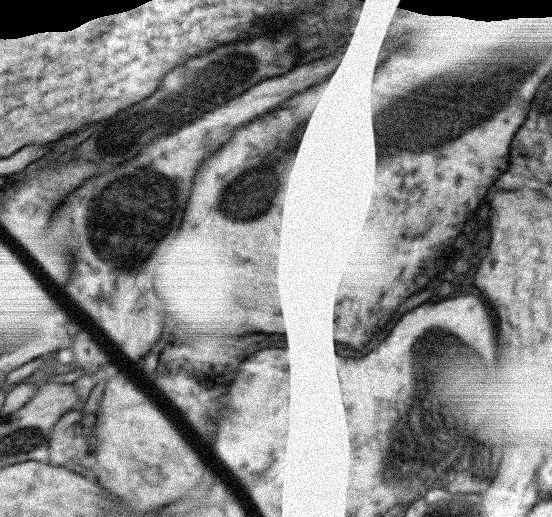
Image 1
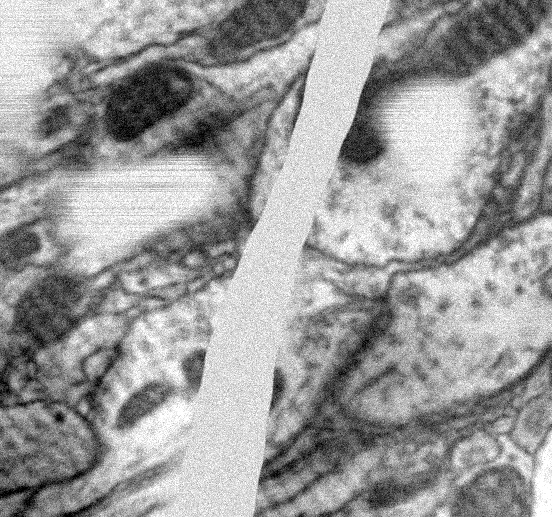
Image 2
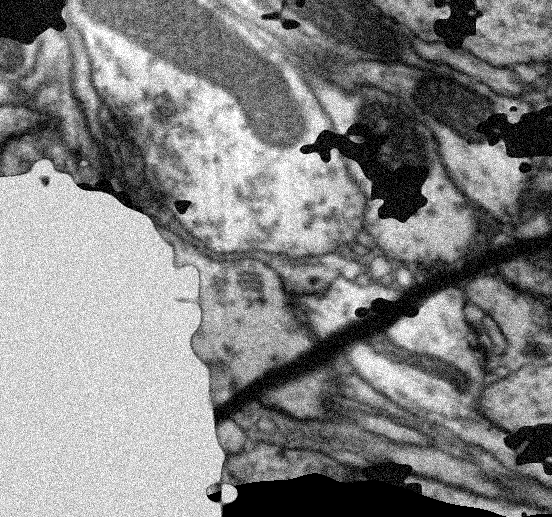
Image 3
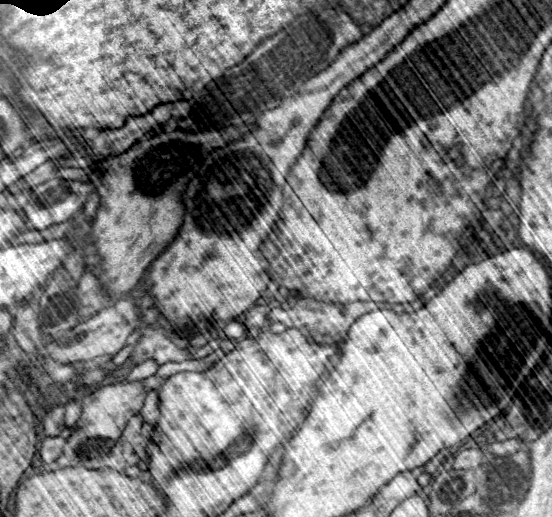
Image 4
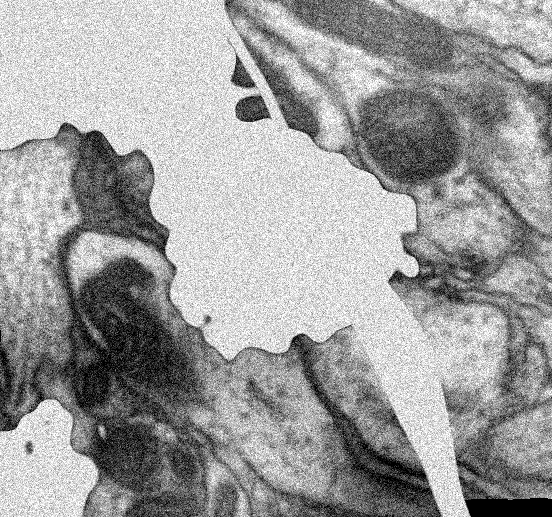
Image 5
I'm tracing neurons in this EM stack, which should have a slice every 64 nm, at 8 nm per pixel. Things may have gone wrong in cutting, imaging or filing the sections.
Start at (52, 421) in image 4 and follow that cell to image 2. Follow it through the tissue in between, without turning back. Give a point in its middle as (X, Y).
(17, 381)

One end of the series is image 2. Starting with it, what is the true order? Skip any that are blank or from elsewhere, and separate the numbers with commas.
2, 3, 4, 5, 1

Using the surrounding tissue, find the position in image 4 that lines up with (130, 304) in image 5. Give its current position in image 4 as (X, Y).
(493, 332)

